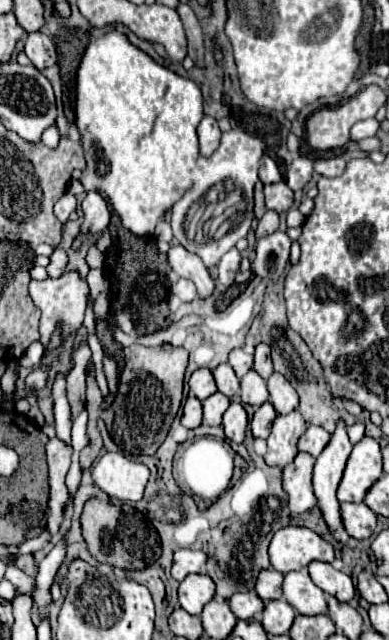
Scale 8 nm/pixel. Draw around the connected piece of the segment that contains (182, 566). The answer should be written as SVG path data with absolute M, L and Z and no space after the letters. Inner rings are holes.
M177 550L173 556L171 576L181 582L191 572L201 574L205 570L205 562L207 562L207 554L201 550Z

